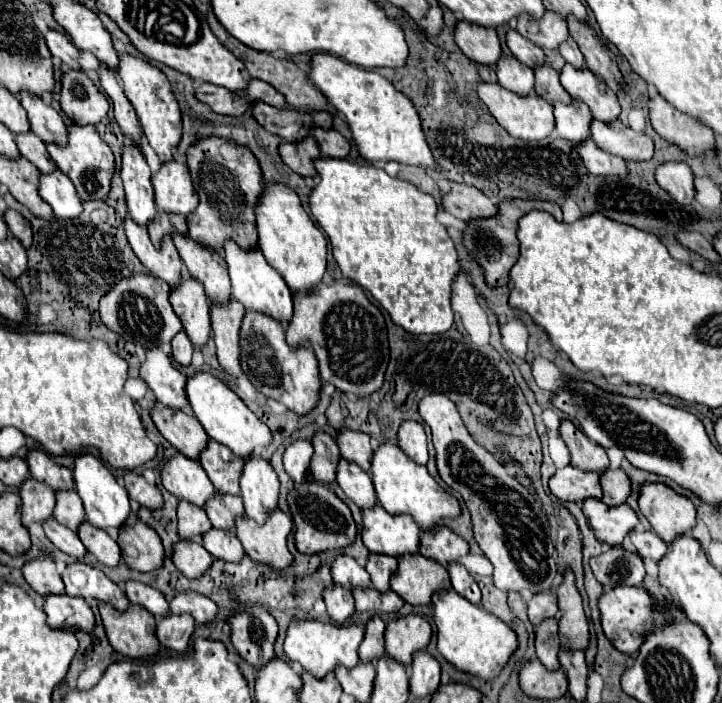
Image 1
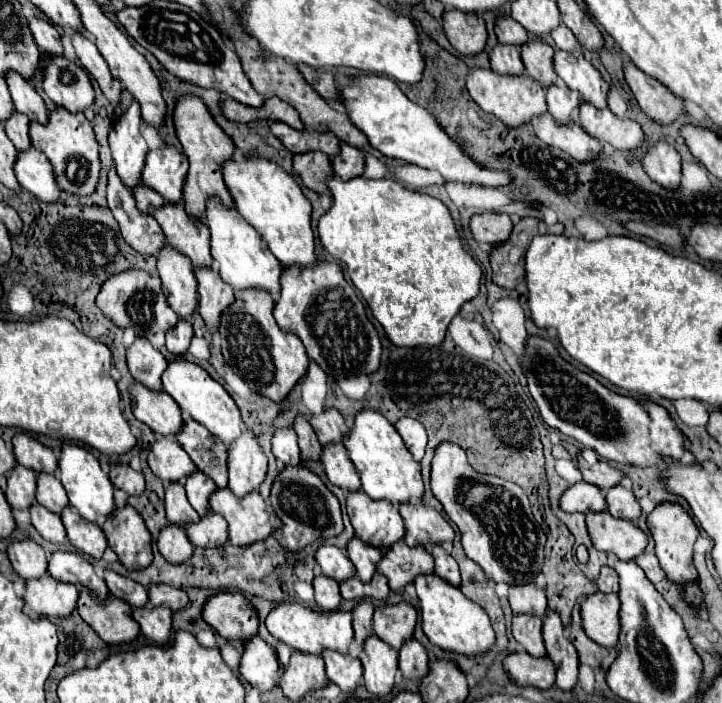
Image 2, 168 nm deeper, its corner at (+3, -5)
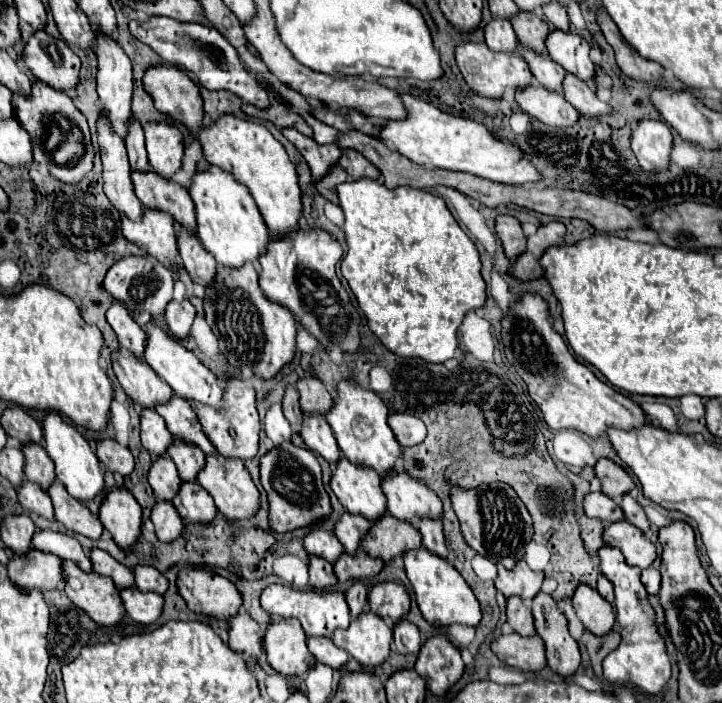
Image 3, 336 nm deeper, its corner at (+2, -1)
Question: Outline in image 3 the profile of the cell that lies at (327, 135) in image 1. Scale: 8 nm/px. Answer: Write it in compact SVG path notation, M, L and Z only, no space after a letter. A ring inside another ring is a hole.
M344 150L342 158L338 160L338 164L348 172L348 176L352 180L358 180L358 178L378 178L380 172L374 164L370 164L360 152L356 150Z

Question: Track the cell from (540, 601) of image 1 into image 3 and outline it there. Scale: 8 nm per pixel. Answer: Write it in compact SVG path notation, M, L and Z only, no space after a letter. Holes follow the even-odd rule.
M518 562L514 570L506 570L504 566L498 566L498 578L496 578L496 588L506 596L520 596L528 606L532 604L534 596L542 588L544 574L534 572L528 568L526 562Z

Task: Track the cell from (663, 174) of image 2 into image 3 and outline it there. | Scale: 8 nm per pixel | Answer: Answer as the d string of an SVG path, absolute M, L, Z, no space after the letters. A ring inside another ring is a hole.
M640 120L632 130L632 150L646 172L664 172L670 166L672 134L664 122Z

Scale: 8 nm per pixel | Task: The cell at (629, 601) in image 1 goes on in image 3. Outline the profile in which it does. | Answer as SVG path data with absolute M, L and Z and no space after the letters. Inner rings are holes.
M586 584L578 586L572 596L572 604L574 604L574 612L578 620L584 624L588 632L596 636L604 636L614 628L616 610L594 588Z

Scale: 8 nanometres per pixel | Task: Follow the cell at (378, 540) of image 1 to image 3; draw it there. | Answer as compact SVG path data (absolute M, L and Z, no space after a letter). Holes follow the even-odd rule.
M342 458L336 464L330 482L340 504L350 514L360 514L370 522L380 520L386 514L386 494L382 490L382 478L370 470Z

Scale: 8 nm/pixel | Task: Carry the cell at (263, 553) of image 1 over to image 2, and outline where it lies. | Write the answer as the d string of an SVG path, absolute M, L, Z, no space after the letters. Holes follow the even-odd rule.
M217 488L209 496L209 506L227 520L229 540L235 546L265 540L277 526L281 526L275 510L259 492L249 492L245 498L237 498L229 488Z

